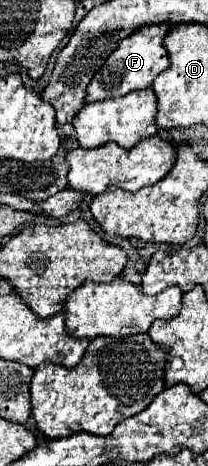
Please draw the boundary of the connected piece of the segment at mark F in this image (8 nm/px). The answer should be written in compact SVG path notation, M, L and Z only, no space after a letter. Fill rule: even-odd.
M156 23L156 25L144 25L138 27L132 35L120 41L116 51L106 59L102 69L92 77L88 85L86 101L100 101L110 97L122 97L134 89L146 89L152 85L152 81L168 69L168 53L164 49L164 37L170 31L170 23Z

